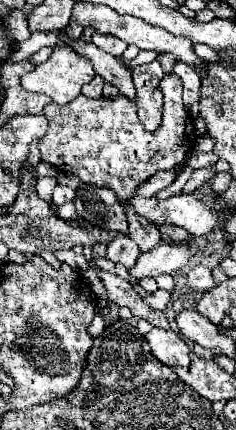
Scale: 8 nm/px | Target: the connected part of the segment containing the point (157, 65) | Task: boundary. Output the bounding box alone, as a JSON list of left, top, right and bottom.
[131,54,176,132]

